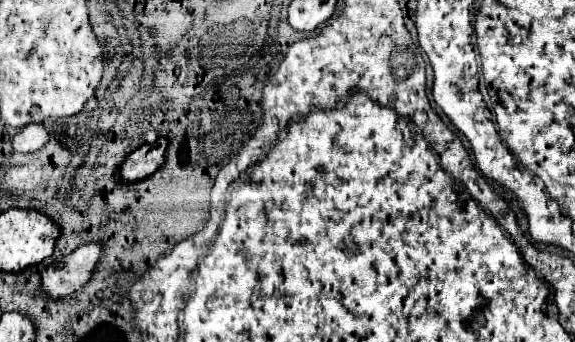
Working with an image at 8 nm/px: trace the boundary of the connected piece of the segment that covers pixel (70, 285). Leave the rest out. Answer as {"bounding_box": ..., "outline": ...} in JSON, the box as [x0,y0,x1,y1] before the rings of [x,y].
{"bounding_box":[39,242,103,300],"outline":[[[101,242],[85,244],[73,250],[69,256],[63,256],[61,260],[49,264],[41,272],[39,290],[51,300],[71,296],[89,282],[95,264],[101,258],[101,250],[103,250]]]}

